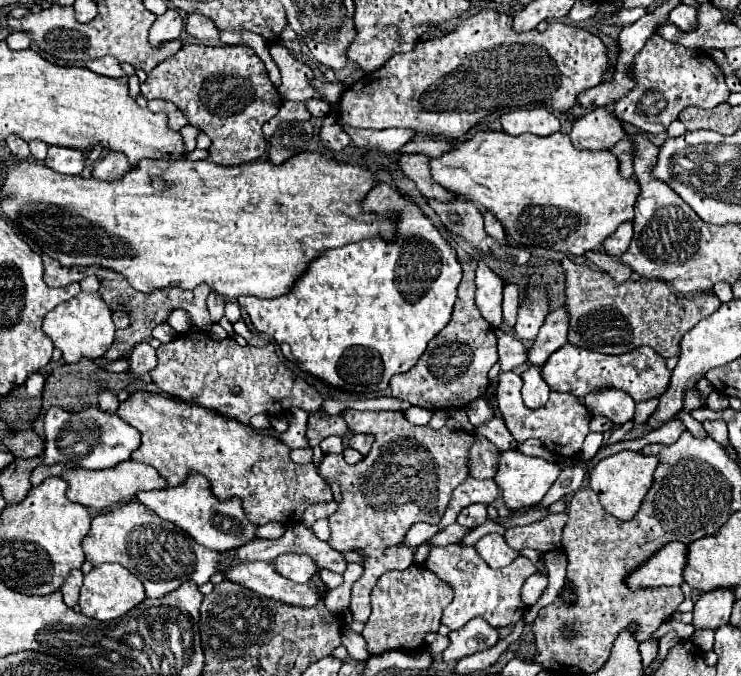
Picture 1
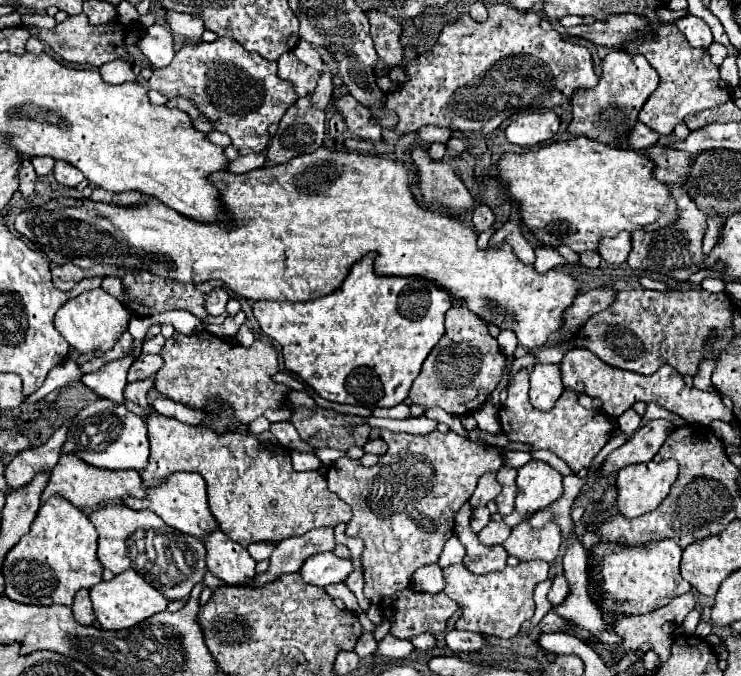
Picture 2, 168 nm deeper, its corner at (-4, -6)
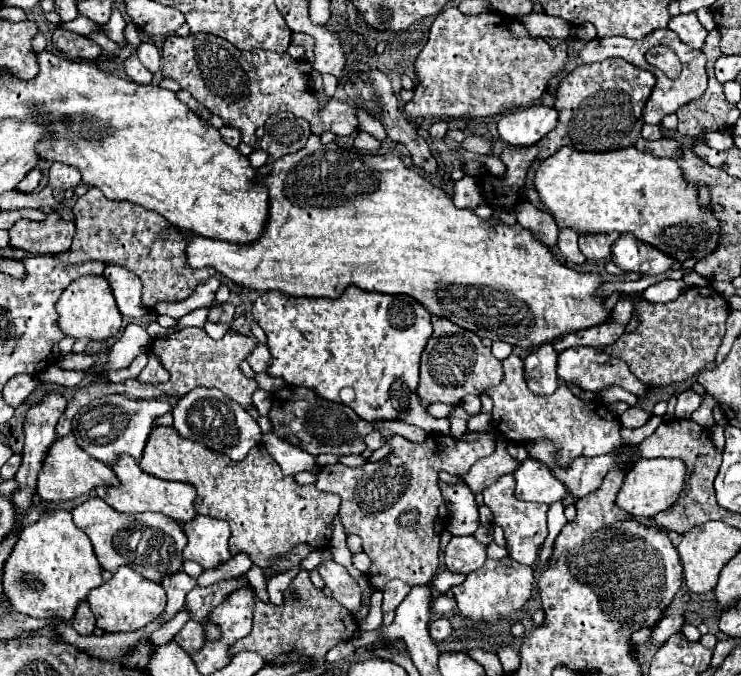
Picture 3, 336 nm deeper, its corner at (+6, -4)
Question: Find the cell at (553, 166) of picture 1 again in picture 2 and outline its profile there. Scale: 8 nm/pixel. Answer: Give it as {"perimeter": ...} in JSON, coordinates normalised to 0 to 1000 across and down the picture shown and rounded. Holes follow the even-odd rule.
{"perimeter":[[[776,201],[760,210],[738,210],[725,222],[703,228],[679,225],[671,240],[668,266],[673,269],[673,281],[682,296],[698,302],[706,337],[711,337],[722,358],[738,367],[768,364],[773,373],[784,376],[789,370],[806,370],[808,355],[816,349],[825,352],[838,340],[857,343],[876,334],[879,340],[889,340],[914,322],[908,290],[897,272],[881,263],[879,249],[879,237],[873,237],[865,225],[808,213],[792,201]]]}

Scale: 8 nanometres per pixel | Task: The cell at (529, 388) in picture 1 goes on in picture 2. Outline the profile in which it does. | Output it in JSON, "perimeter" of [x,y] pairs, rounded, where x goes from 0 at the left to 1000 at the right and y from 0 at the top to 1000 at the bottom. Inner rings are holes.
{"perimeter":[[[722,538],[717,550],[714,592],[725,607],[744,607],[760,583],[757,550],[752,538]]]}

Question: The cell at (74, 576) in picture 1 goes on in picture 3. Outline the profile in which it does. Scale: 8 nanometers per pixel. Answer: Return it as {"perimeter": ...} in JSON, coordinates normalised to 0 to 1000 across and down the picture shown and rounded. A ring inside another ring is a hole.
{"perimeter":[[[109,891],[109,893],[107,893],[96,926],[99,926],[109,941],[128,935],[128,929],[131,929],[131,926],[128,926],[128,911],[126,911],[126,905],[123,905],[123,899],[120,899],[117,891]]]}

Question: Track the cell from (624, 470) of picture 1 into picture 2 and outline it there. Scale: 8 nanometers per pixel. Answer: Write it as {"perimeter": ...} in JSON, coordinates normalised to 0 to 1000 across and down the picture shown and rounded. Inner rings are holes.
{"perimeter":[[[897,680],[897,683],[868,683],[868,686],[852,686],[846,692],[838,692],[833,698],[830,722],[833,722],[833,743],[830,749],[843,766],[860,766],[865,760],[879,757],[892,746],[892,740],[903,731],[906,716],[914,710],[914,683]]]}

